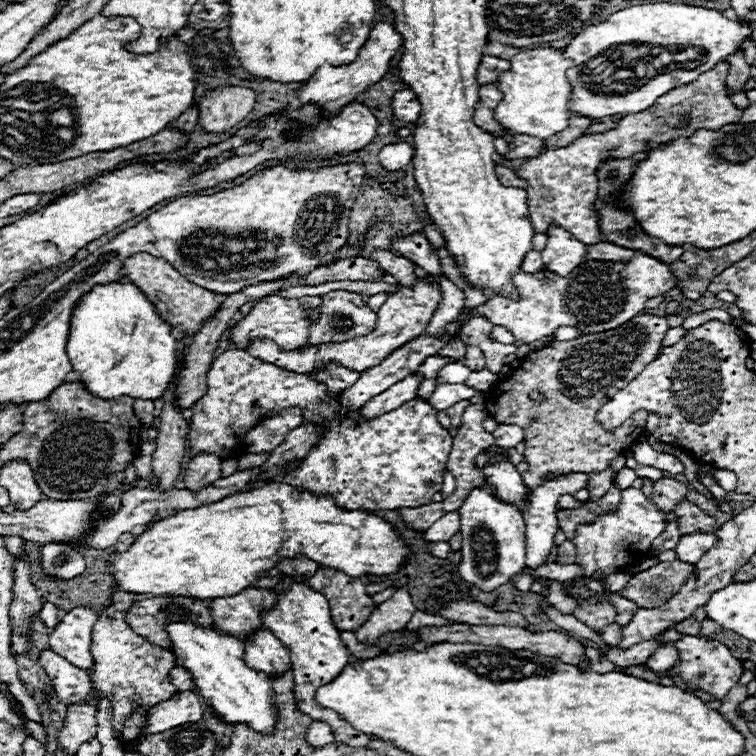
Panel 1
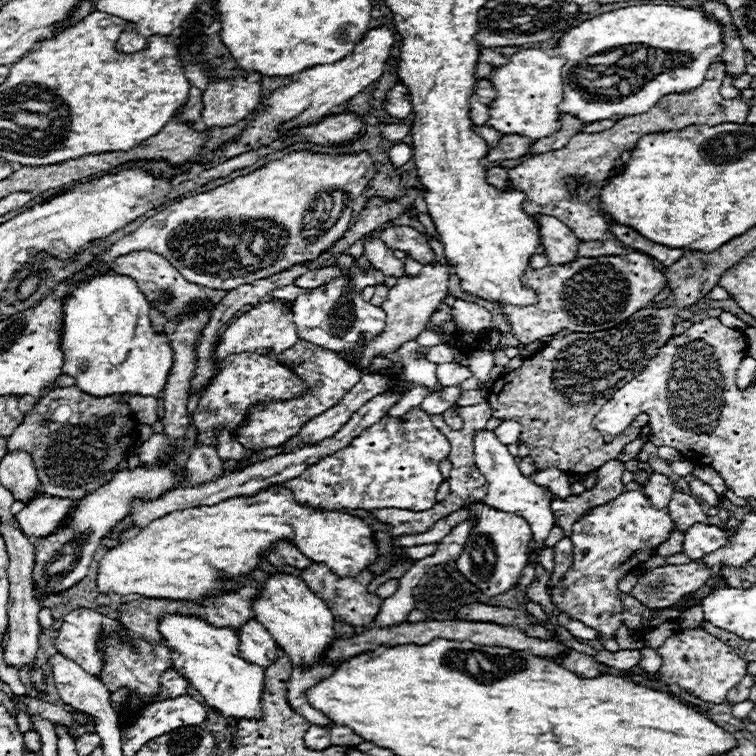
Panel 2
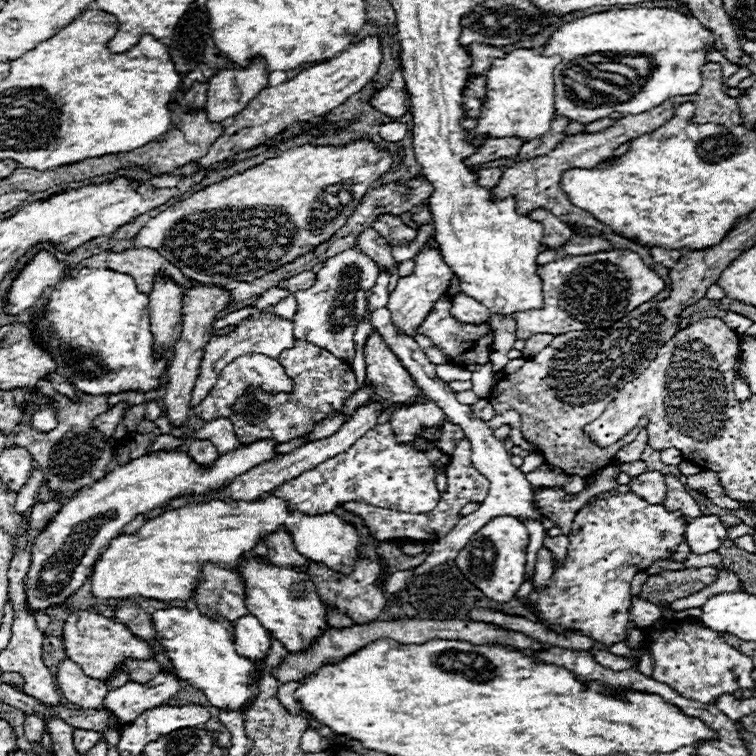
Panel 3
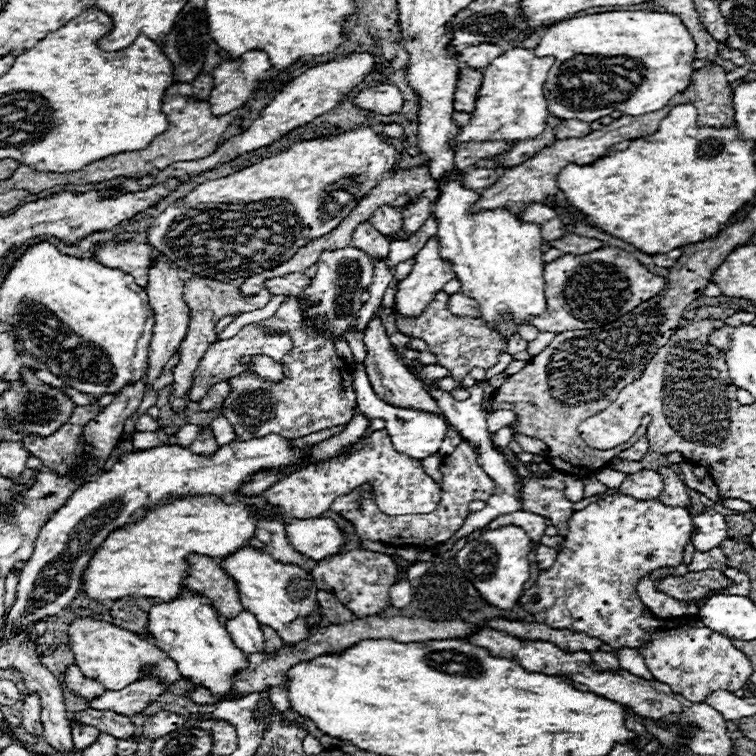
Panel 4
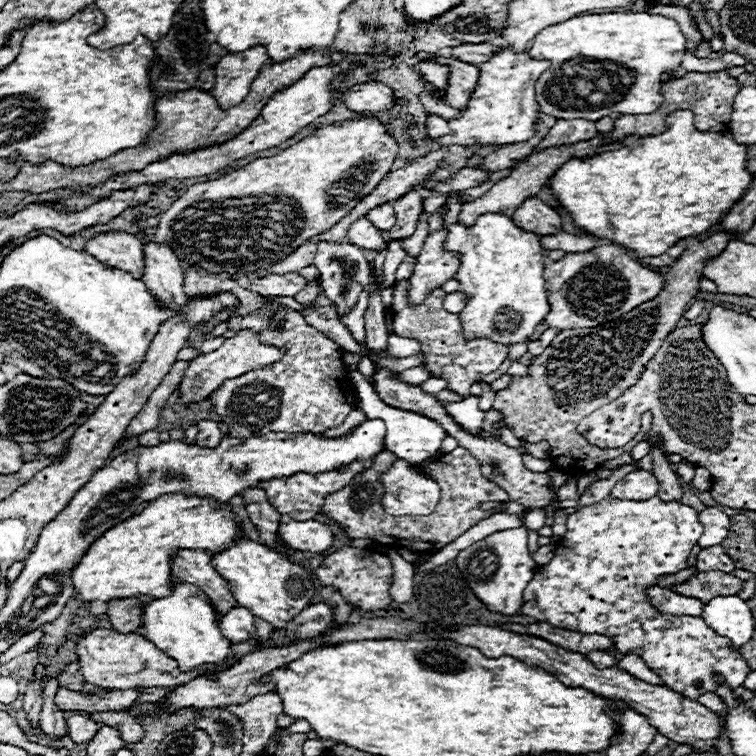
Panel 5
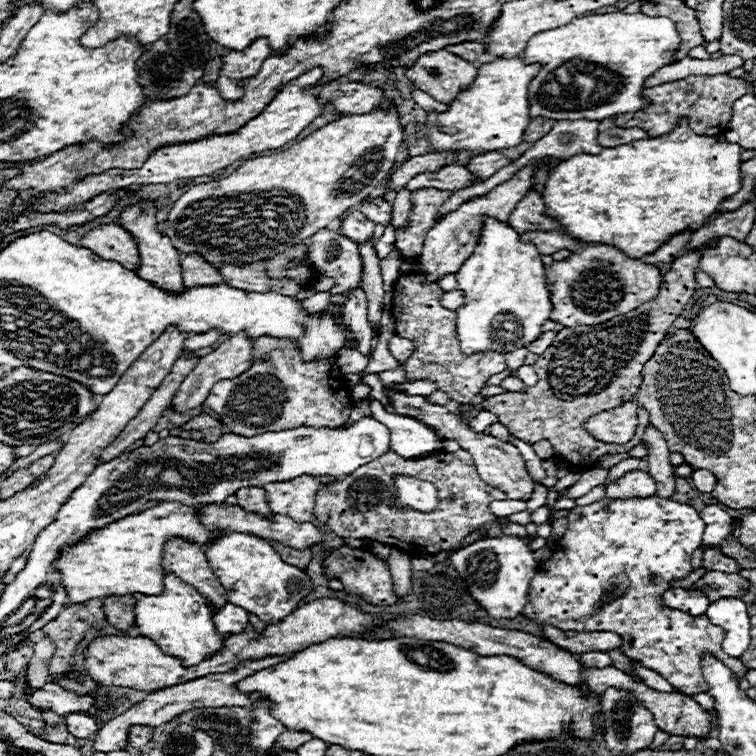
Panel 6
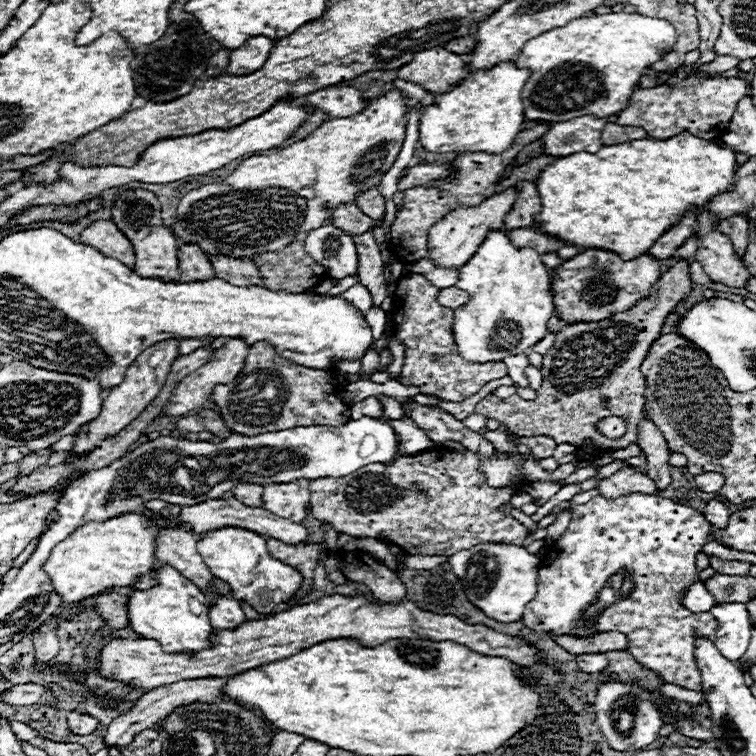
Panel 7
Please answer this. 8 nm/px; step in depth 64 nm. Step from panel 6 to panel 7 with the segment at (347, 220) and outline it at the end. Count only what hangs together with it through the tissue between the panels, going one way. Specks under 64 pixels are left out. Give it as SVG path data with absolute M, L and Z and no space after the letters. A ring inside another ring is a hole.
M356 204L340 206L340 210L336 210L336 214L332 216L330 224L340 226L340 230L344 230L350 236L352 234L364 234L370 228L374 228L374 220L364 216Z

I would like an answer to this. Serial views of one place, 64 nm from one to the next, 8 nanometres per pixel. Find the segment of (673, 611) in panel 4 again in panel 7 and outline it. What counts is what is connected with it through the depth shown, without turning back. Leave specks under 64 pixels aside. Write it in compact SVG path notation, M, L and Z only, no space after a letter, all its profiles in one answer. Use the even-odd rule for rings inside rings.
M702 582L692 584L680 598L680 604L684 604L690 612L700 614L700 612L708 612L712 608L712 604L716 604L714 596L704 588Z

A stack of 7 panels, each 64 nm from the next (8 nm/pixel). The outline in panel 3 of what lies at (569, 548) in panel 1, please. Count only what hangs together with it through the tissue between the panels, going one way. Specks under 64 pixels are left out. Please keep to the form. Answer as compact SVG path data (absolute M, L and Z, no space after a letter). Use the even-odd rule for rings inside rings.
M558 536L558 538L544 538L544 548L552 552L552 562L554 566L560 566L566 560L568 554L568 536Z

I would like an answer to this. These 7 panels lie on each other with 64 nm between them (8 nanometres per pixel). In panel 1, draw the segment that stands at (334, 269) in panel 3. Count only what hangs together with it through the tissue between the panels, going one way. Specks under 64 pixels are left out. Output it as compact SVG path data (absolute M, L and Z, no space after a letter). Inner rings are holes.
M334 290L322 296L322 312L314 326L310 326L310 342L312 344L324 344L324 342L344 342L354 336L364 336L370 332L370 328L376 326L378 314L366 306L360 294L356 292L342 292Z

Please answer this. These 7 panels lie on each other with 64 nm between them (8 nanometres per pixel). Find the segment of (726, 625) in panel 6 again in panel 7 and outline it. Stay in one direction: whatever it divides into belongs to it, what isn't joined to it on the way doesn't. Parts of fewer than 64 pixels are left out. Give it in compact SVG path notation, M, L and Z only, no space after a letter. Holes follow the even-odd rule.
M724 602L710 608L710 614L718 622L716 648L728 660L740 660L750 644L752 622L746 610L746 604L740 602Z

